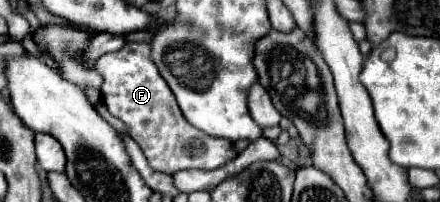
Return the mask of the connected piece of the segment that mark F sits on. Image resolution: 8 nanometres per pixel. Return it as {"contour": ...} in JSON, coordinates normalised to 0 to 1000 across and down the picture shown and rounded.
{"contour":[[[286,213],[277,252],[241,262],[218,302],[218,351],[236,381],[232,500],[241,510],[245,550],[286,609],[295,678],[318,718],[341,827],[355,847],[400,856],[427,827],[491,837],[509,817],[536,767],[527,708],[477,678],[414,589],[400,490],[359,361],[341,252],[345,243],[336,213]]]}

